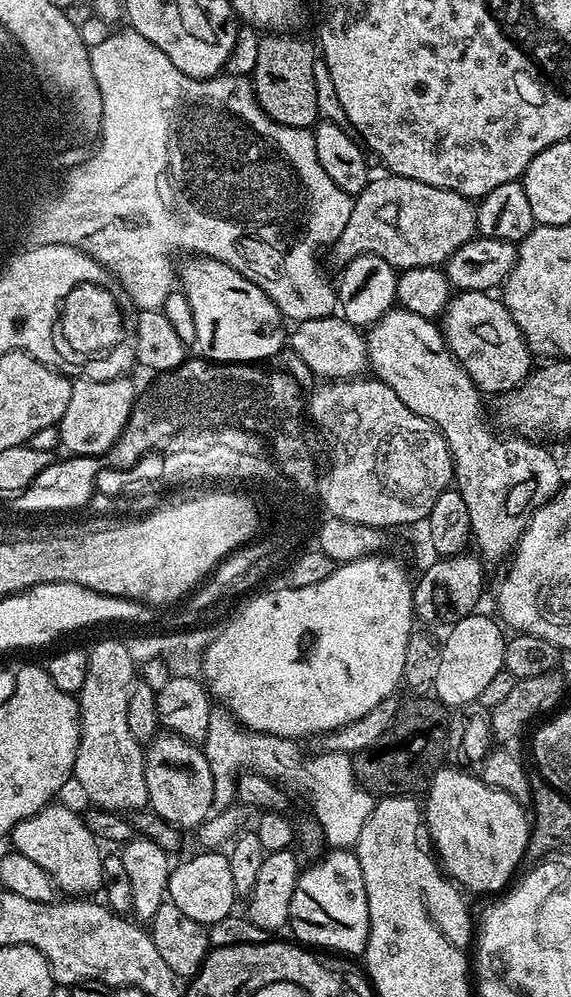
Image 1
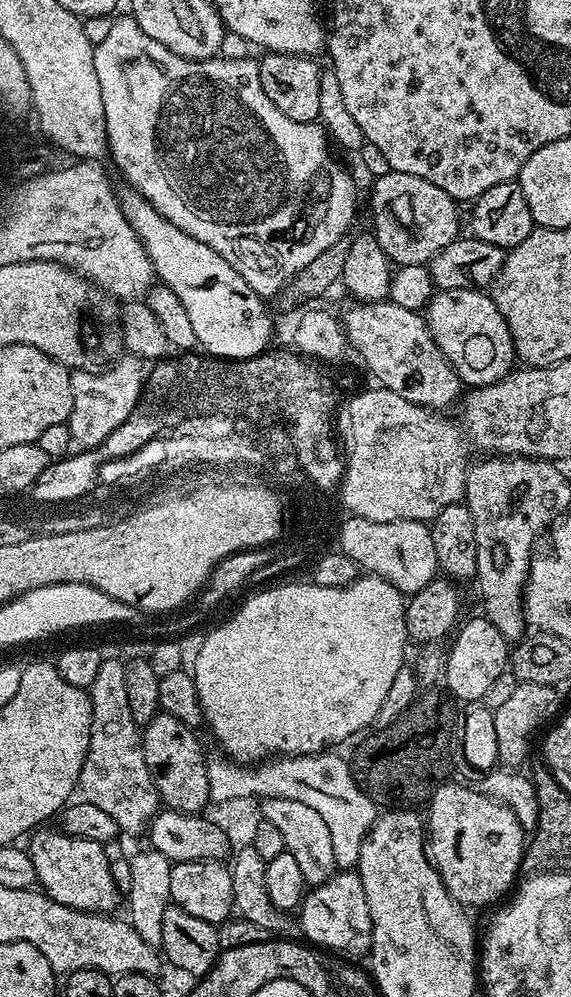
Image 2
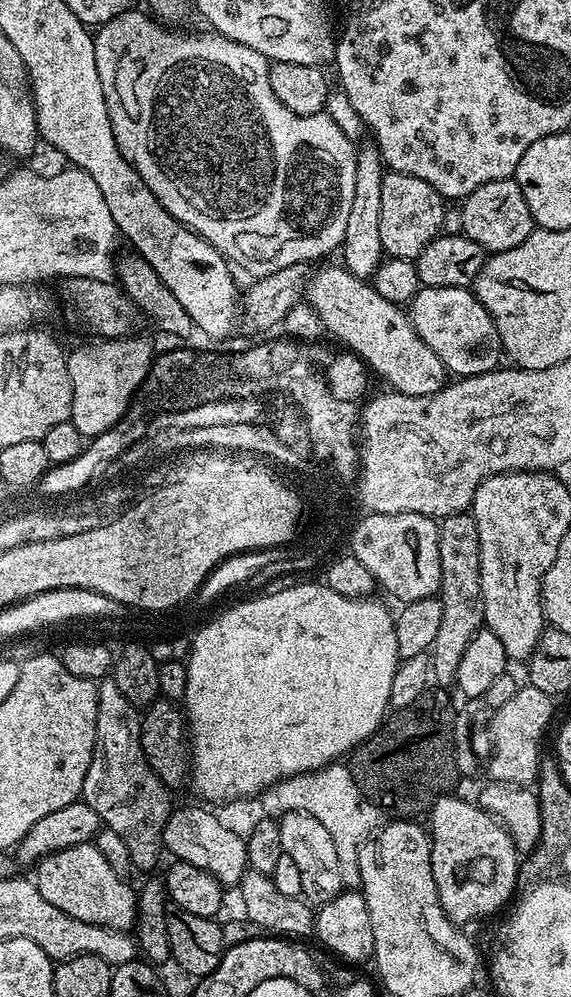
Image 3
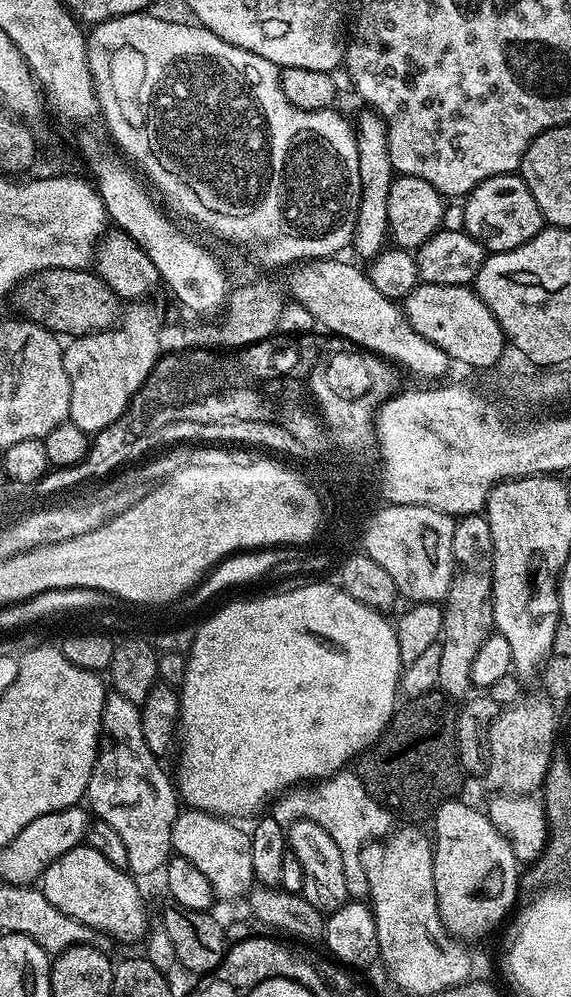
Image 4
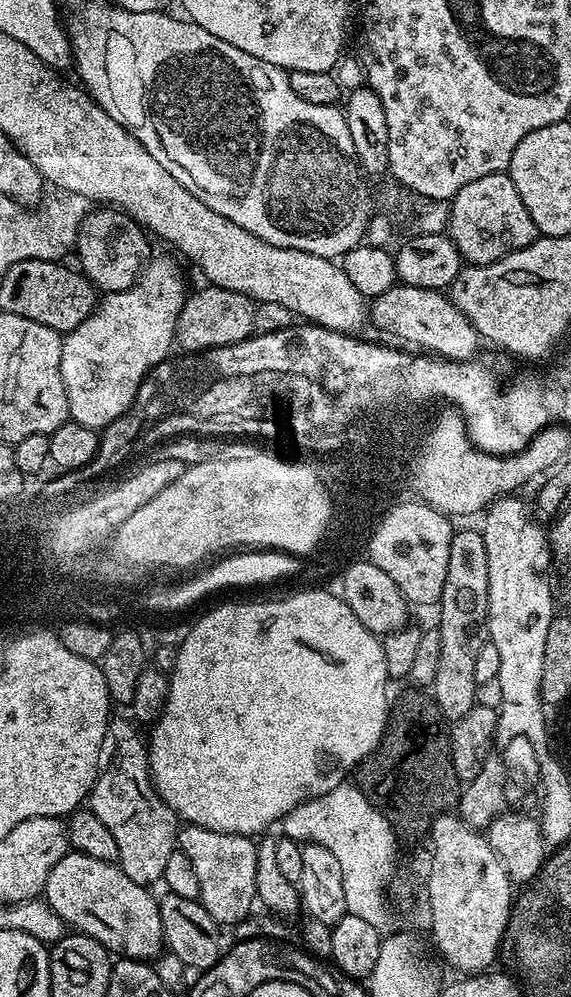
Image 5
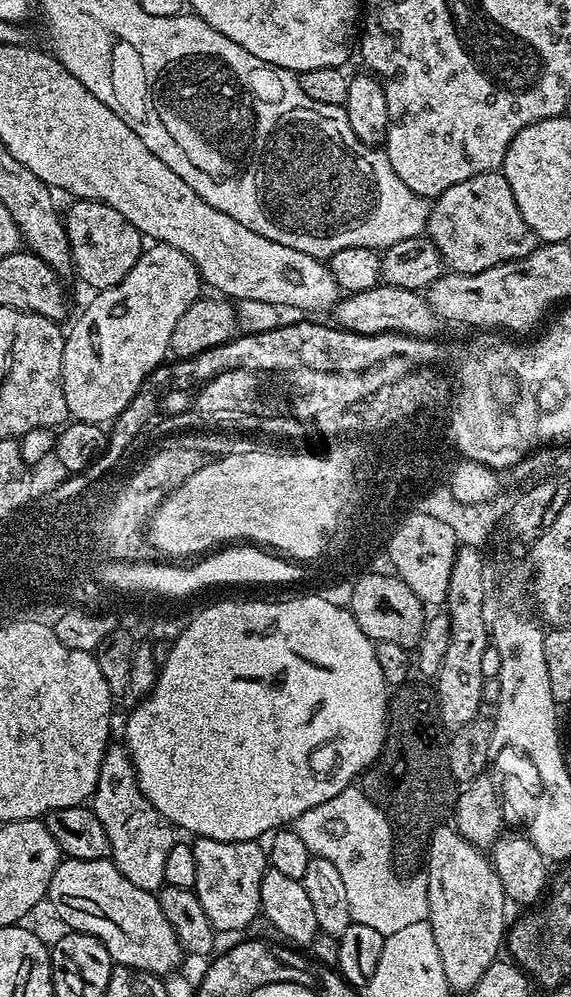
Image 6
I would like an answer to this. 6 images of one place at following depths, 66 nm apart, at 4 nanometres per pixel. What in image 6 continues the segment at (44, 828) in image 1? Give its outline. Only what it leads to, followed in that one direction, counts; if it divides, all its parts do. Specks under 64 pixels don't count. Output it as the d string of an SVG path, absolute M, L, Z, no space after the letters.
M61 859L60 865L54 870L54 878L50 878L47 903L52 903L60 920L73 932L85 932L98 938L106 946L117 965L125 968L137 968L153 972L164 978L181 967L182 949L170 922L166 922L166 914L162 914L159 899L153 893L134 886L118 871L111 859L107 860L69 860Z

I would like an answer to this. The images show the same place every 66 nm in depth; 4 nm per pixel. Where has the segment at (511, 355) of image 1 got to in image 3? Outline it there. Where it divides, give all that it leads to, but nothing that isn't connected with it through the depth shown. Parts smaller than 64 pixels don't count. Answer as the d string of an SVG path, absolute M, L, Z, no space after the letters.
M421 287L412 299L410 319L414 330L438 354L445 369L457 377L477 376L491 372L501 363L502 341L492 315L482 306L475 291L468 288Z

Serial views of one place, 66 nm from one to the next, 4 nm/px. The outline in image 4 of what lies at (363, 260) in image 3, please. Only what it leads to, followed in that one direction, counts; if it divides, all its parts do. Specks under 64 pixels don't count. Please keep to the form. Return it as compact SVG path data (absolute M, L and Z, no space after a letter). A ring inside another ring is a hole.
M364 110L354 120L356 145L358 146L358 178L360 179L360 205L356 215L356 229L352 231L351 247L363 258L376 256L385 247L390 236L388 226L388 199L394 179L394 169L390 162L388 127L378 113ZM384 239L386 241L384 241Z

